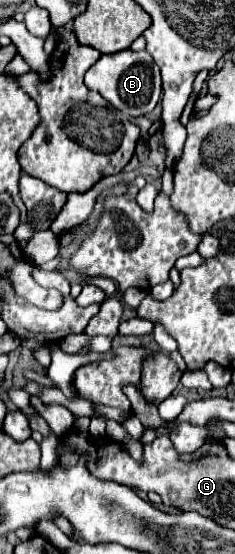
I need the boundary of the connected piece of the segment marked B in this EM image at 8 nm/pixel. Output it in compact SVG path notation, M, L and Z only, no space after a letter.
M122 50L114 54L102 54L96 64L90 66L90 70L84 76L84 84L92 90L96 90L104 100L108 100L116 110L120 110L126 116L146 116L152 112L160 100L162 94L162 82L160 82L160 68L154 64L152 56L132 50Z

